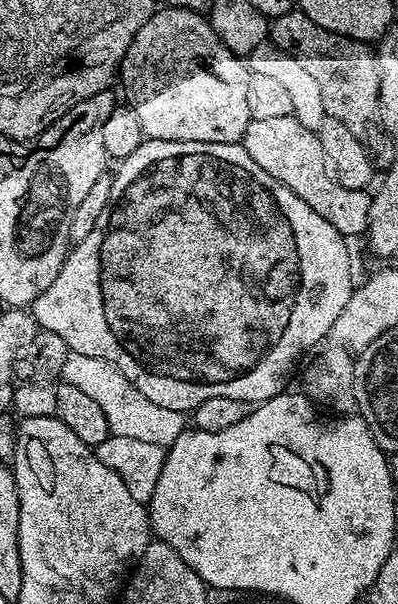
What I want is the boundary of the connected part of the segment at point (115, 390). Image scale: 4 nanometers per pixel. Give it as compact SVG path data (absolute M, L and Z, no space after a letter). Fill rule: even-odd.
M71 352L62 369L61 381L80 388L90 399L96 400L108 419L110 433L116 436L128 436L131 440L145 440L147 444L168 448L176 436L188 429L188 418L183 411L152 404L152 400L140 393L110 362Z

